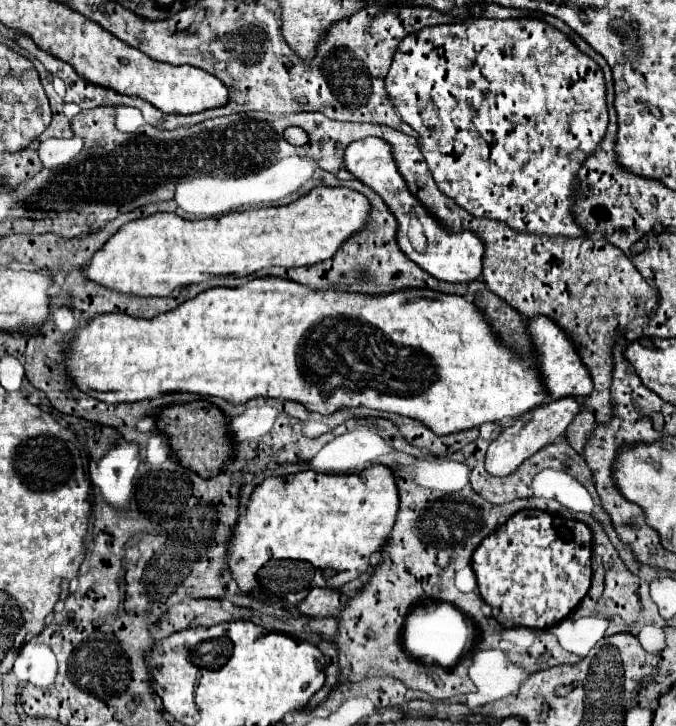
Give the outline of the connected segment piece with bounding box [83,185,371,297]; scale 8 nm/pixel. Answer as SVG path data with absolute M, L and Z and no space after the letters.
M317 185L307 195L301 195L297 201L279 207L261 207L247 211L231 211L223 217L187 221L175 213L155 213L137 221L123 225L117 235L113 235L101 251L95 253L89 267L83 269L89 281L95 281L107 289L141 295L141 297L167 297L173 289L201 283L213 277L247 277L263 267L301 267L313 265L325 259L331 259L335 251L351 237L357 229L363 227L369 217L371 205L367 197L345 187L325 187Z

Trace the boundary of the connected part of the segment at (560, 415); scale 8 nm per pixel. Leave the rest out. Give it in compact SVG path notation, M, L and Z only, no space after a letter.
M567 397L567 399L557 399L557 401L549 401L543 403L539 407L533 409L533 417L529 421L515 421L509 427L505 427L497 439L493 439L493 443L487 449L487 461L485 461L485 469L489 471L489 475L497 475L497 477L505 477L511 475L527 457L535 455L541 447L545 447L547 443L553 443L557 437L561 437L567 429L567 425L575 419L575 415L581 411L581 405Z

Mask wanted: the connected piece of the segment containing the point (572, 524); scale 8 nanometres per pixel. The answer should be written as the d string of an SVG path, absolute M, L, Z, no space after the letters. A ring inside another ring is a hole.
M525 509L481 541L471 567L479 593L501 627L547 629L563 621L589 591L591 531L581 521Z

